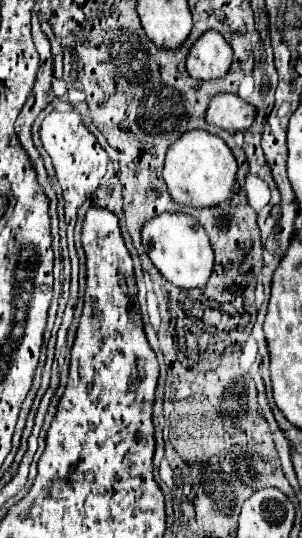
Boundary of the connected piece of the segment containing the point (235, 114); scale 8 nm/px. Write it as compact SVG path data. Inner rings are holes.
M217 94L209 102L207 124L235 134L235 132L249 130L253 126L255 116L257 116L255 108L247 102L243 102L239 96Z

